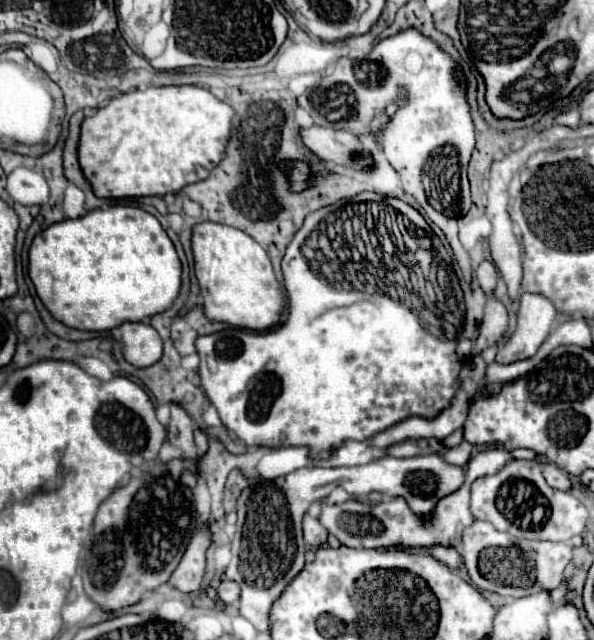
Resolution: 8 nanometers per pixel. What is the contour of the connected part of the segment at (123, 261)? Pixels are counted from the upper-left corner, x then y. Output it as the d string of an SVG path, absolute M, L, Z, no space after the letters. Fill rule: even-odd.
M110 206L106 210L92 210L82 218L76 220L62 220L56 222L52 226L48 226L44 232L40 232L32 246L30 246L30 266L28 266L28 274L36 286L36 294L40 296L42 304L48 308L48 312L60 320L62 324L70 326L70 328L78 328L78 330L88 330L88 332L104 332L104 330L112 330L124 322L140 322L144 318L152 318L154 314L160 314L164 310L168 310L182 286L182 262L176 254L176 248L172 244L172 240L168 238L166 230L162 228L162 224L158 222L158 218L154 218L150 212L142 210L142 208L134 208L134 206Z

